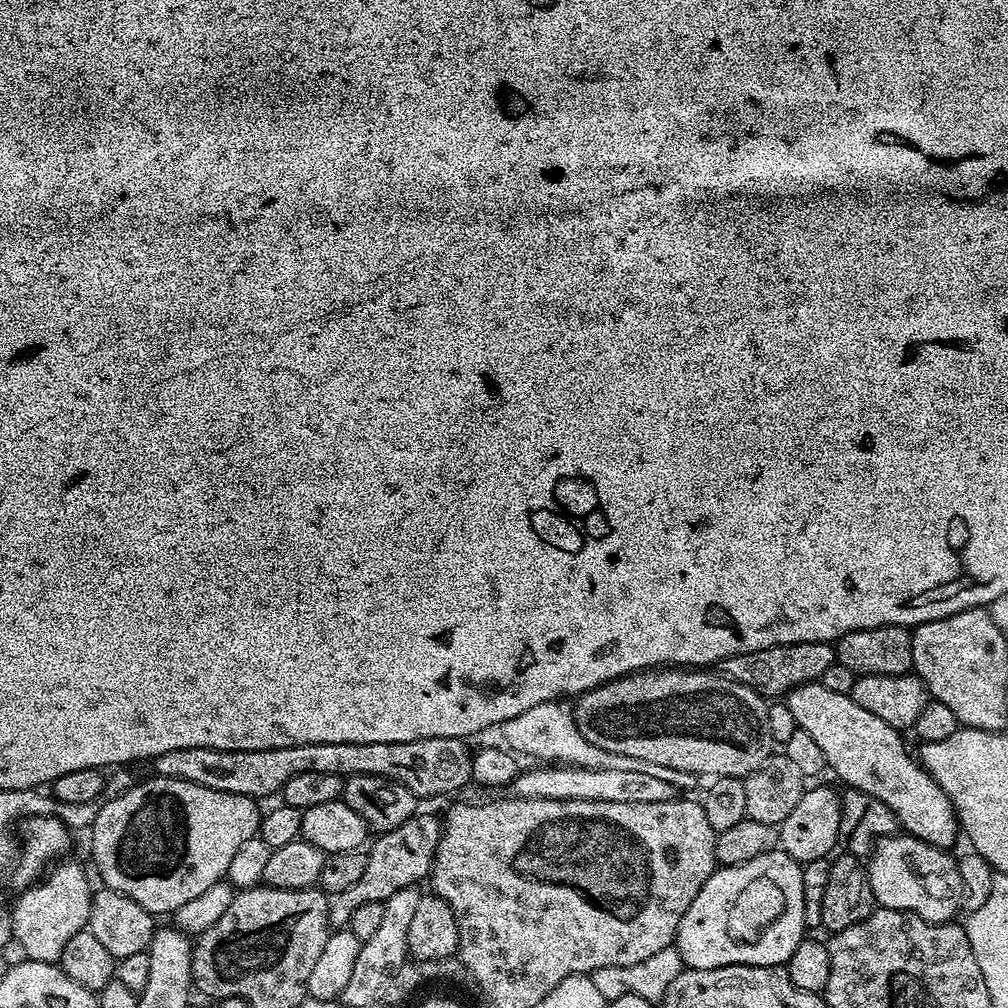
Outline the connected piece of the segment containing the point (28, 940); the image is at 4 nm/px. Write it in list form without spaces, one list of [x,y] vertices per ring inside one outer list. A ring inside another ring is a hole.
[[[68,862],[57,863],[43,879],[23,889],[16,904],[11,905],[14,918],[12,939],[22,942],[30,960],[56,964],[62,950],[66,950],[66,942],[88,927],[93,885],[88,885],[88,876],[82,865],[64,863]]]

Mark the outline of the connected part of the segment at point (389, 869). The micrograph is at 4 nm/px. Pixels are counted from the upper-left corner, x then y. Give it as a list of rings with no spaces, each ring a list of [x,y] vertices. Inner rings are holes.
[[[412,816],[402,826],[389,832],[381,832],[371,841],[366,871],[350,890],[342,890],[328,898],[328,922],[333,929],[347,929],[350,918],[354,918],[354,910],[367,906],[369,902],[383,905],[390,894],[398,894],[400,890],[419,885],[419,880],[429,879],[432,863],[438,850],[438,842],[442,831],[442,820],[437,816]]]

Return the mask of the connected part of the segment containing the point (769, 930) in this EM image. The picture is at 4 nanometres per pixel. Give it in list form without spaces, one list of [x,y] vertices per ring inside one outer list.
[[[779,850],[770,854],[762,854],[762,858],[754,858],[750,862],[742,862],[738,866],[717,867],[716,871],[710,874],[710,878],[706,878],[706,886],[702,886],[702,890],[698,890],[698,898],[694,898],[694,902],[690,902],[690,910],[686,910],[686,914],[682,914],[682,922],[676,931],[676,942],[674,947],[678,950],[678,954],[682,958],[685,968],[693,968],[694,970],[714,970],[722,966],[734,966],[735,964],[745,964],[746,966],[777,966],[787,965],[790,954],[794,954],[794,950],[798,950],[800,941],[805,939],[806,925],[804,923],[804,903],[802,902],[802,865],[794,858],[790,858],[786,853]]]

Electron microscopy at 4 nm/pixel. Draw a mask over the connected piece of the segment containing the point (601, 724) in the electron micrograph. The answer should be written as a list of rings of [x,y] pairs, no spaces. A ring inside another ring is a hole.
[[[661,666],[655,670],[629,672],[627,676],[581,692],[574,700],[574,715],[586,742],[594,742],[594,746],[626,758],[670,766],[670,770],[693,772],[698,778],[749,776],[774,752],[765,697],[716,670]]]

